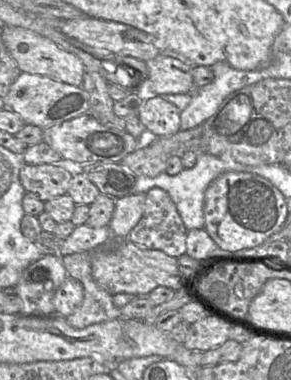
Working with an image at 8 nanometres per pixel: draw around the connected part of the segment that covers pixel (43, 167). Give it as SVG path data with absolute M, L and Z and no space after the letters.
M59 163L28 165L20 170L19 179L26 193L45 202L68 193L72 174Z

